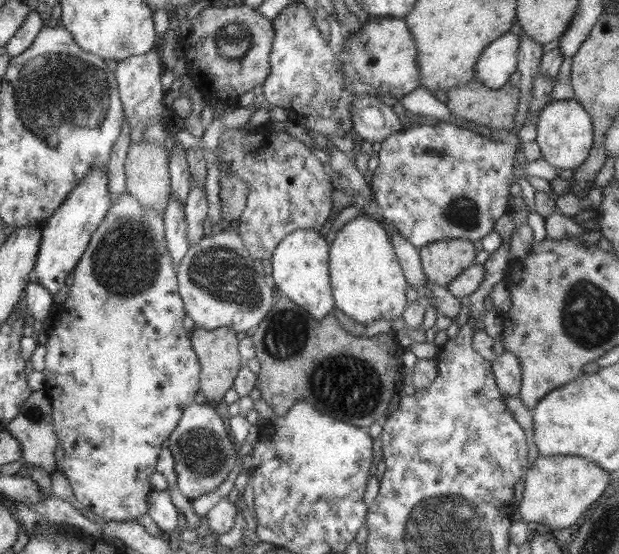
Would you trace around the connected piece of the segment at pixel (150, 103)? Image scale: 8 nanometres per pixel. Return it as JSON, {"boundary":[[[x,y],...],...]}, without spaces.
{"boundary":[[[151,50],[142,55],[133,55],[133,56],[130,56],[129,58],[124,58],[123,60],[118,61],[118,65],[117,65],[114,73],[115,73],[117,82],[118,82],[118,91],[119,91],[120,101],[122,102],[122,107],[124,110],[124,116],[129,121],[131,130],[133,128],[135,128],[136,126],[139,126],[139,124],[143,124],[143,126],[146,126],[143,129],[143,132],[144,132],[144,130],[147,127],[150,127],[152,124],[154,124],[153,121],[156,118],[159,118],[159,116],[161,116],[161,100],[163,98],[163,95],[165,95],[165,92],[163,91],[163,86],[161,85],[160,78],[161,78],[161,74],[162,74],[163,70],[165,70],[165,68],[166,67],[163,65],[163,63],[161,63],[161,60],[159,59],[159,56],[157,55],[156,50]]]}

